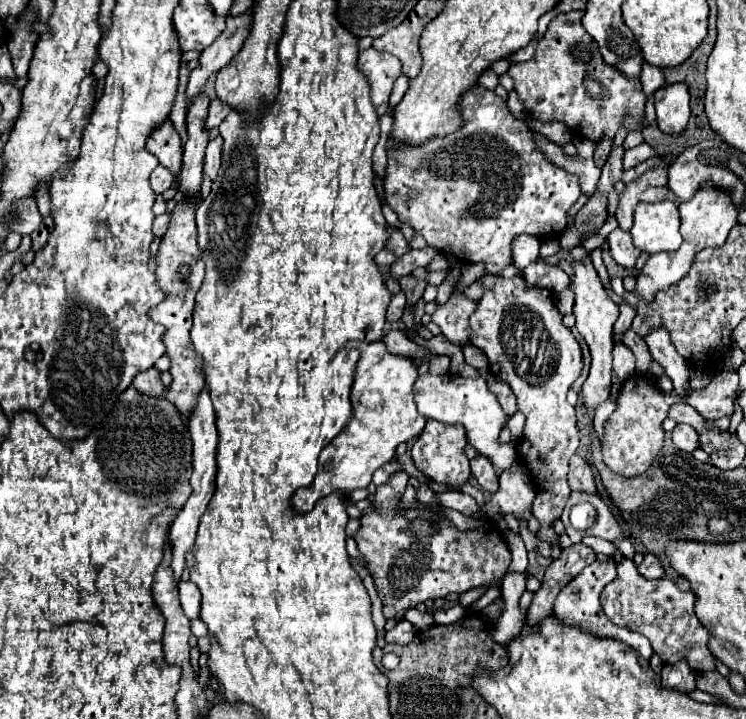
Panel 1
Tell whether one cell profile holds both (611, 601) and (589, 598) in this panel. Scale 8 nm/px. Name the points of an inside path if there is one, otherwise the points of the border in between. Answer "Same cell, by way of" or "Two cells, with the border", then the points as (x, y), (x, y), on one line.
Two cells, with the border (617, 564), (616, 578), (604, 587), (600, 595), (603, 611), (615, 625), (625, 627), (630, 629), (630, 631), (639, 631), (650, 641), (654, 653)

